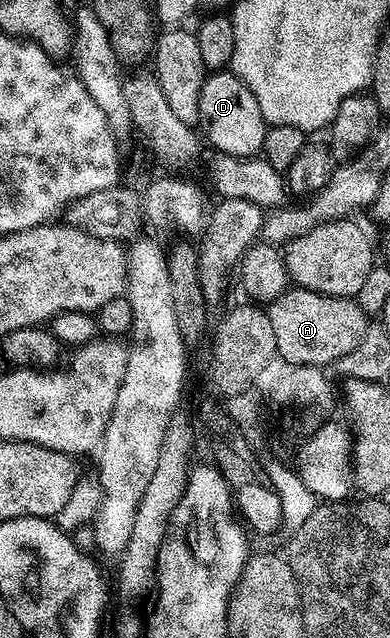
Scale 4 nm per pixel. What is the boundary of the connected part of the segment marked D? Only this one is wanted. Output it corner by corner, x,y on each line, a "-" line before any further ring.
224,69
210,72
201,85
198,126
203,127
204,137
218,154
255,157
263,150
269,124
261,113
261,105
257,105
257,97
253,97
234,71

